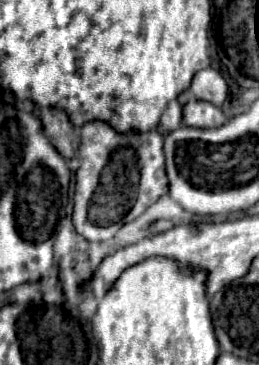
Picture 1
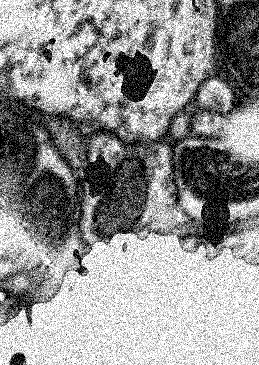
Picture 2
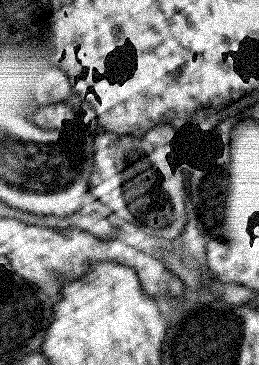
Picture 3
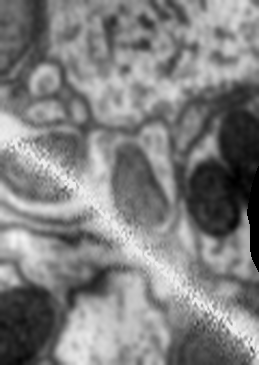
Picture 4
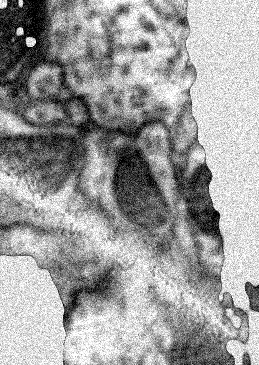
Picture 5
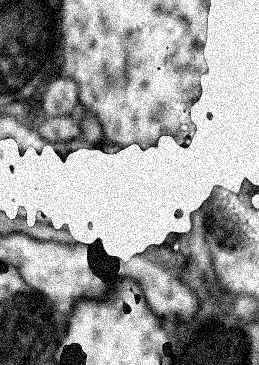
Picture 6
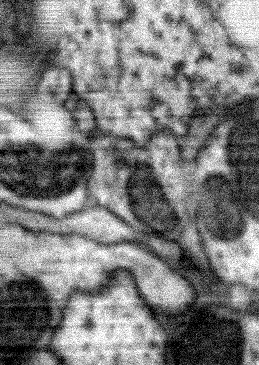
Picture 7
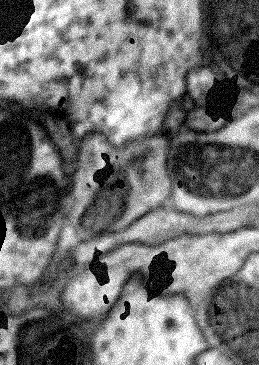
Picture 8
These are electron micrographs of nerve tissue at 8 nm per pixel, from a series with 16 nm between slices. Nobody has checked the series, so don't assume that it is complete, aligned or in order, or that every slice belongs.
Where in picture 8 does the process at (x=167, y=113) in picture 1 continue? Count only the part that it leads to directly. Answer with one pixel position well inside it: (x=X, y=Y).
(x=175, y=117)

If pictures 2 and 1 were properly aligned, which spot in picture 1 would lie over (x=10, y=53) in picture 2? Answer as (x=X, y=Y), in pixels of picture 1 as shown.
(x=2, y=44)

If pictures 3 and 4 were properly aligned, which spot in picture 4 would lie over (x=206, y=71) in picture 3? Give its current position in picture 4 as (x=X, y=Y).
(x=198, y=64)

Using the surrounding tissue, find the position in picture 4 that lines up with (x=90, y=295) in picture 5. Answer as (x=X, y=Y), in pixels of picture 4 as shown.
(x=89, y=297)

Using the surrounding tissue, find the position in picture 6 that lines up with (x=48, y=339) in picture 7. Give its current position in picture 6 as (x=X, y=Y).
(x=54, y=350)

